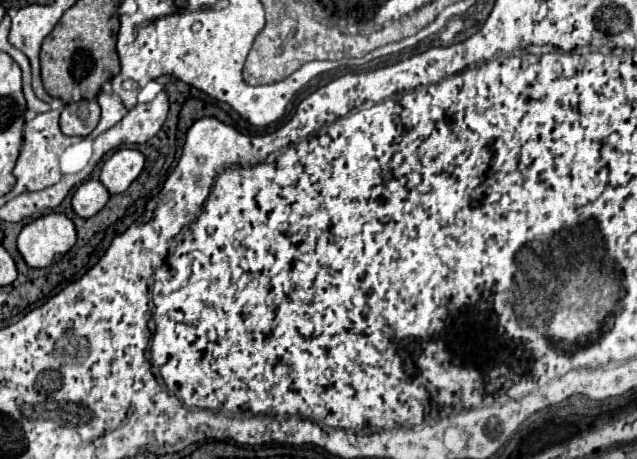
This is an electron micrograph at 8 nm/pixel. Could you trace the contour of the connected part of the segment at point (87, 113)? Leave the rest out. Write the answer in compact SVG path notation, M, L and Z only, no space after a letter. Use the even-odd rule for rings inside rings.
M81 99L77 103L65 105L61 113L61 131L71 137L85 137L97 127L101 111L95 99Z

